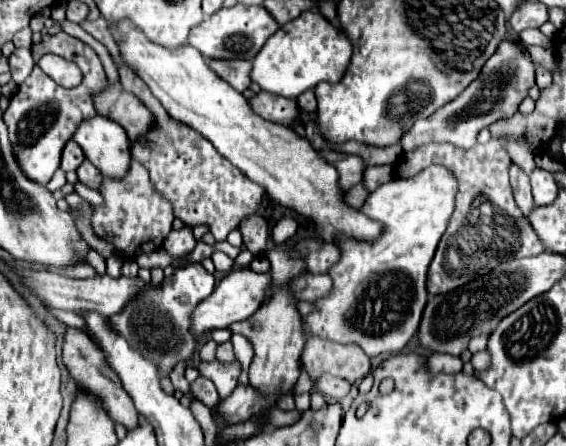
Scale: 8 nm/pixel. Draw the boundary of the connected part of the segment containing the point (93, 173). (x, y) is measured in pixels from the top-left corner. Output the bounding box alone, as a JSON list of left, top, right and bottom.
[76,160,102,190]

